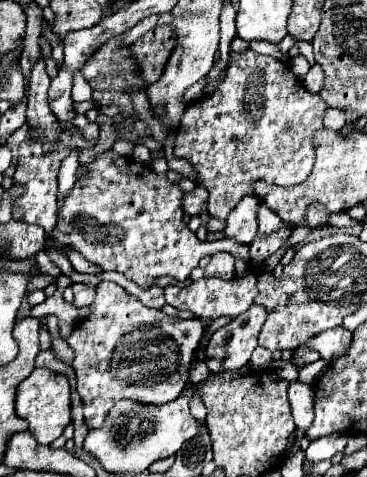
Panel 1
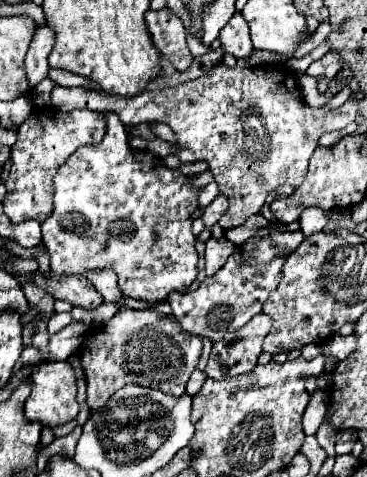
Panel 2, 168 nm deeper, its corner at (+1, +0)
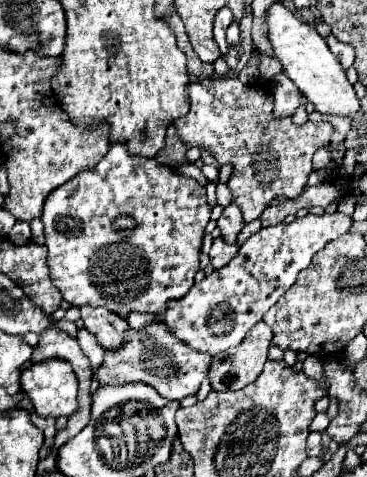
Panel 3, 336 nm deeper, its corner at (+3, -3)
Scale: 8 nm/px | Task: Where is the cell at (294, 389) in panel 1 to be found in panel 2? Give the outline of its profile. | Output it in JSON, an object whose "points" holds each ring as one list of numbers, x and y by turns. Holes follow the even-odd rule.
{"points":[[316,391,308,403,308,409,304,411,302,417,302,425,304,425,304,433,306,435,316,435,318,427,322,425,326,415,326,391]]}

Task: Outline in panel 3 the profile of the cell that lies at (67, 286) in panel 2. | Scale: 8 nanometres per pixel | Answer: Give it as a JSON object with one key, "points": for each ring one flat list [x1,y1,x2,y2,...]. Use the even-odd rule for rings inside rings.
{"points":[[80,306,80,316,84,320,84,326,88,332,92,332,98,338,98,344,102,348,116,348,122,344,124,330,128,330,128,322,120,318,118,314,110,312,104,306]]}

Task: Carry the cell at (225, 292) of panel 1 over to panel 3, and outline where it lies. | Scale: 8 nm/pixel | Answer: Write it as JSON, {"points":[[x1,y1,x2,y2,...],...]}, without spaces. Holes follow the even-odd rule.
{"points":[[334,212,322,216,306,214,290,224,262,228,240,246,234,260,224,268,214,270,200,284,194,284,184,298,168,302,164,314,166,326,190,348,208,352,210,356,238,346,250,328,262,320,264,312,294,284,298,272,308,268,312,256,326,242,346,234,350,224,350,216]]}

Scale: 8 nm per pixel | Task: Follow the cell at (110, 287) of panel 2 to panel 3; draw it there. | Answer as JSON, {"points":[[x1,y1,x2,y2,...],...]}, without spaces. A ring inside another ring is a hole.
{"points":[[132,312,130,316,126,316,126,322,132,326,132,328,144,328,146,324,154,322,156,316,154,314,138,314,138,312]]}

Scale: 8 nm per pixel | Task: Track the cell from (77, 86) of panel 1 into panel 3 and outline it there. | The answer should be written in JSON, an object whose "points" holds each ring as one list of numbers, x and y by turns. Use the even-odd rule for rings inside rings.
{"points":[[112,144,106,156,90,170,78,172,74,180,68,180,62,184,62,188,56,188,44,204,42,210,42,222,44,222,44,236,46,236,46,246,48,246,48,268,50,268,50,278,52,284,60,290,62,298,70,302,72,306,108,306,112,312,118,312,122,318,126,318,128,312,152,312,152,314,164,314,168,300,172,298,182,298,186,292,194,285,194,274,198,272,199,257,201,254,202,238,204,238,204,228,210,220,210,206,206,200,206,190,200,182,194,178,182,176,176,172,176,168,164,166,156,162,154,158,144,158,144,156,132,156,126,152,122,144]]}

